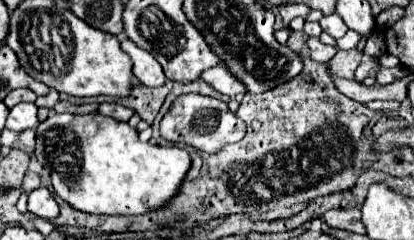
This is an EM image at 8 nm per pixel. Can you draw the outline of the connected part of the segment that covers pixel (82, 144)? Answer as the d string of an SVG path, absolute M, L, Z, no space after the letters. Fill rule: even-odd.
M57 114L35 128L35 156L51 170L55 194L73 208L91 214L143 214L169 202L183 182L191 158L179 146L157 146L139 140L139 132L111 116Z

